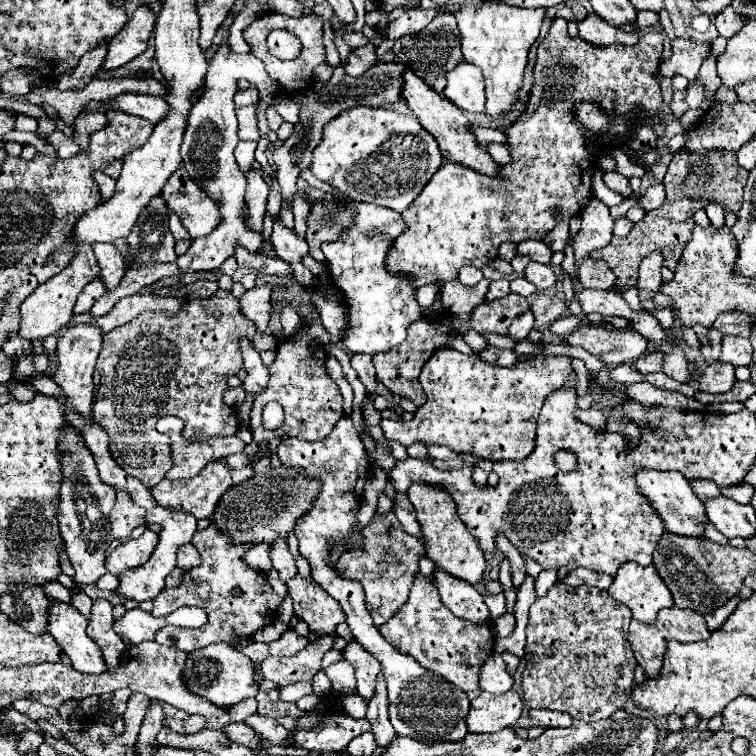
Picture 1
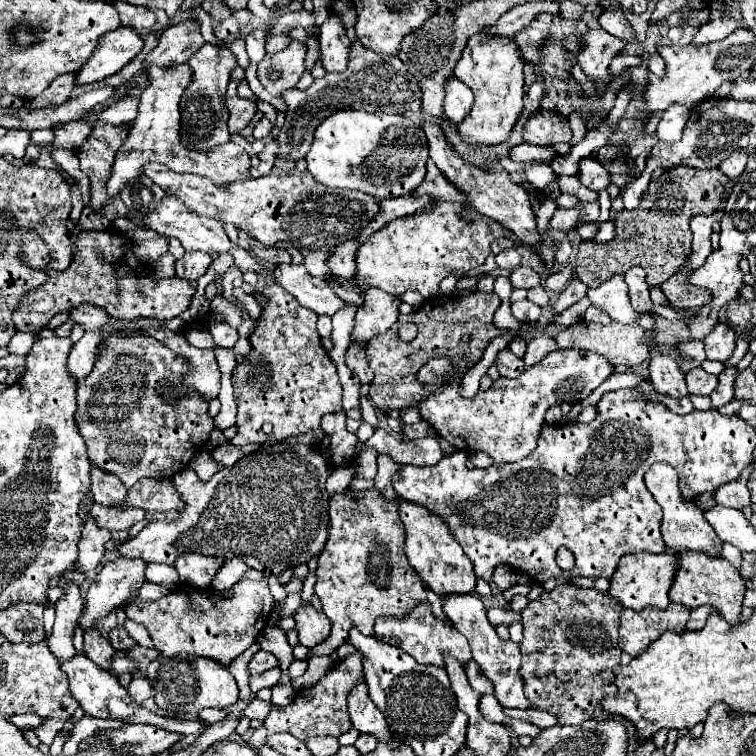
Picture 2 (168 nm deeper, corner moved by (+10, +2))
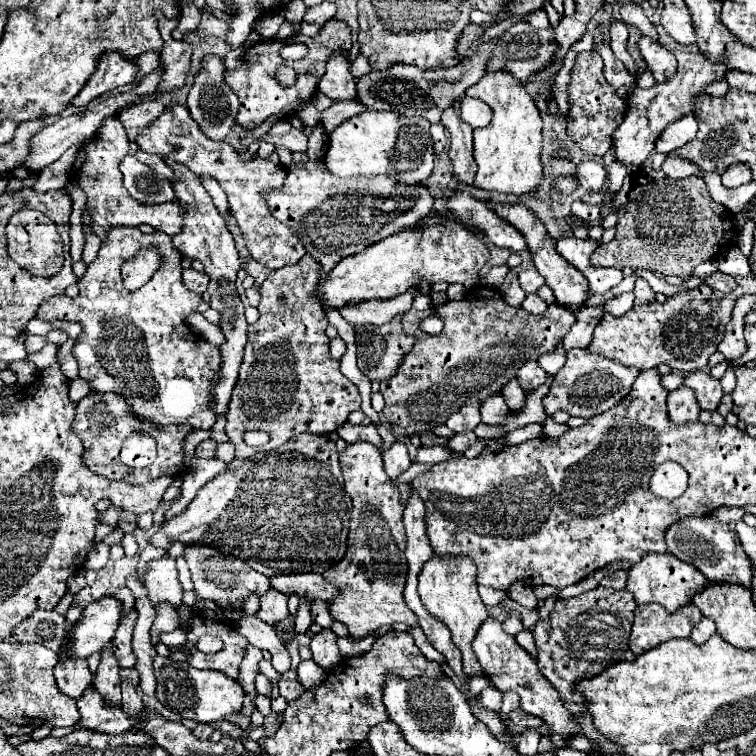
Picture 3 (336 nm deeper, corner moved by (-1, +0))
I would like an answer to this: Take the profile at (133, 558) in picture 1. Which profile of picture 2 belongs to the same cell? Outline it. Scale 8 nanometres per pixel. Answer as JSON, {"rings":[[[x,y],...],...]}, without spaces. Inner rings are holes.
{"rings":[[[295,444],[295,446],[271,446],[241,458],[235,466],[223,468],[209,482],[201,482],[195,470],[185,468],[173,476],[173,482],[185,500],[185,510],[179,512],[175,522],[153,520],[135,538],[117,546],[121,558],[143,558],[145,562],[165,562],[173,560],[181,552],[201,552],[215,558],[239,556],[247,566],[269,574],[279,574],[287,566],[307,564],[313,556],[321,554],[327,540],[329,526],[329,496],[325,490],[325,480],[329,476],[329,466],[315,446]]]}

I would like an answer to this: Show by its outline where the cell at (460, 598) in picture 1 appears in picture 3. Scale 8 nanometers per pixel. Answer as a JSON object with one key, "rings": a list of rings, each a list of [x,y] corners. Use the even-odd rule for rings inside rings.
{"rings":[[[488,618],[482,626],[480,632],[476,634],[474,642],[472,642],[472,650],[476,652],[486,678],[500,690],[500,692],[516,692],[520,694],[520,708],[532,716],[538,716],[542,722],[546,722],[550,726],[550,740],[556,748],[566,748],[568,740],[576,734],[582,734],[582,726],[580,720],[574,718],[568,708],[564,708],[560,694],[556,692],[556,688],[552,688],[552,684],[542,676],[542,672],[536,668],[536,662],[532,660],[532,656],[518,646],[518,642],[514,640],[514,636],[506,634],[500,626],[498,620]]]}

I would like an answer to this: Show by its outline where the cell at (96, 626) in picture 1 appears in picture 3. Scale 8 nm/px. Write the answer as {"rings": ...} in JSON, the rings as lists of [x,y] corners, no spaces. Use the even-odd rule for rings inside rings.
{"rings":[[[110,650],[102,652],[102,662],[98,666],[98,672],[94,674],[94,682],[92,686],[96,688],[96,692],[100,692],[100,696],[104,698],[106,704],[110,706],[122,706],[122,696],[120,696],[120,676],[118,676],[120,668],[116,664],[116,658],[112,656]]]}

